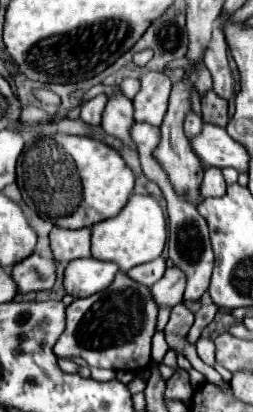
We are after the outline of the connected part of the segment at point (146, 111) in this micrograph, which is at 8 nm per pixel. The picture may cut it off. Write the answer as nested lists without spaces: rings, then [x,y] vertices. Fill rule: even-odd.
[[[150,71],[140,81],[140,93],[134,97],[134,119],[150,125],[160,125],[168,107],[170,79],[166,73]]]

